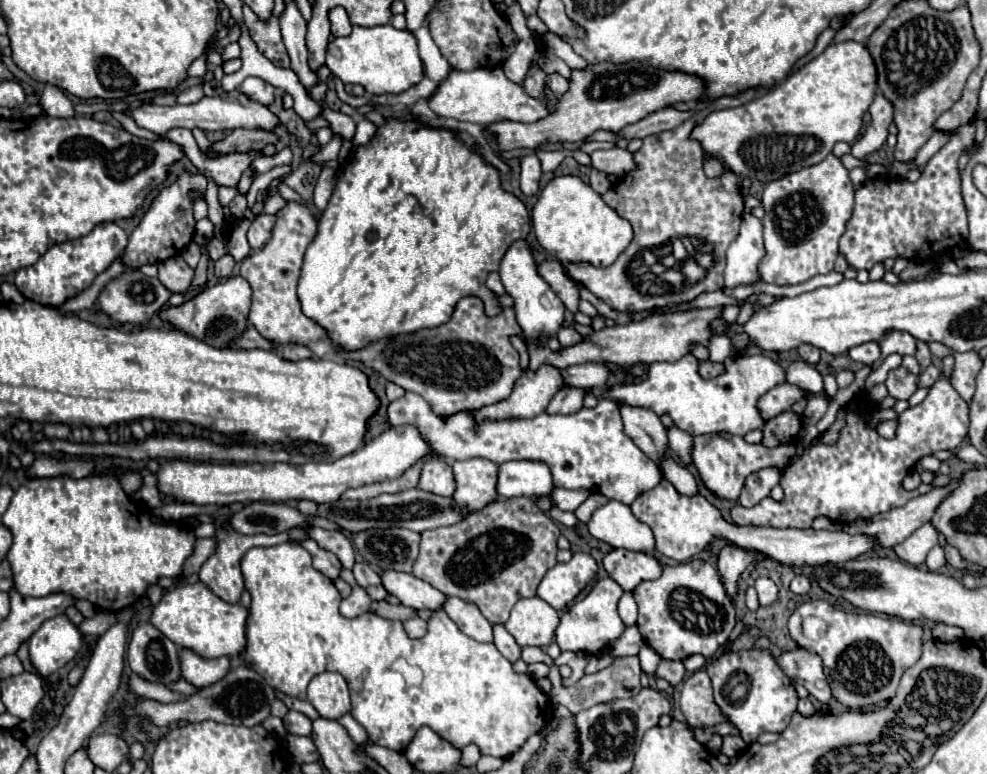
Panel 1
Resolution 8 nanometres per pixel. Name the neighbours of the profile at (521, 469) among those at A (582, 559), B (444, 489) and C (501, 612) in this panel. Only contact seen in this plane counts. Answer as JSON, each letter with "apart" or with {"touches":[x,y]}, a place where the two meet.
{"A":"apart","B":"apart","C":{"touches":[518,496]}}

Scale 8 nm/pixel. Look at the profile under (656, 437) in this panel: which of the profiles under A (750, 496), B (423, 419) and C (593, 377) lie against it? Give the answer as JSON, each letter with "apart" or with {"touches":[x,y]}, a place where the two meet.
{"A":"apart","B":{"touches":[633,440]},"C":"apart"}

